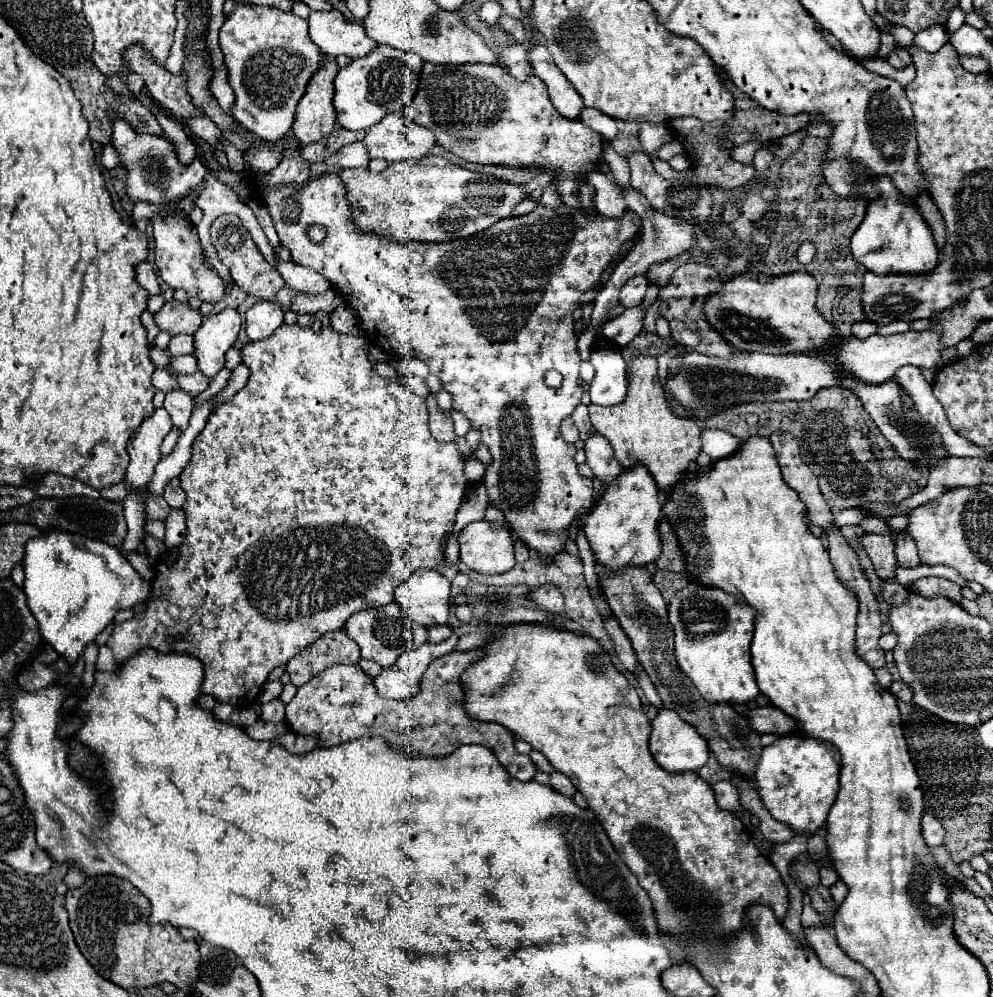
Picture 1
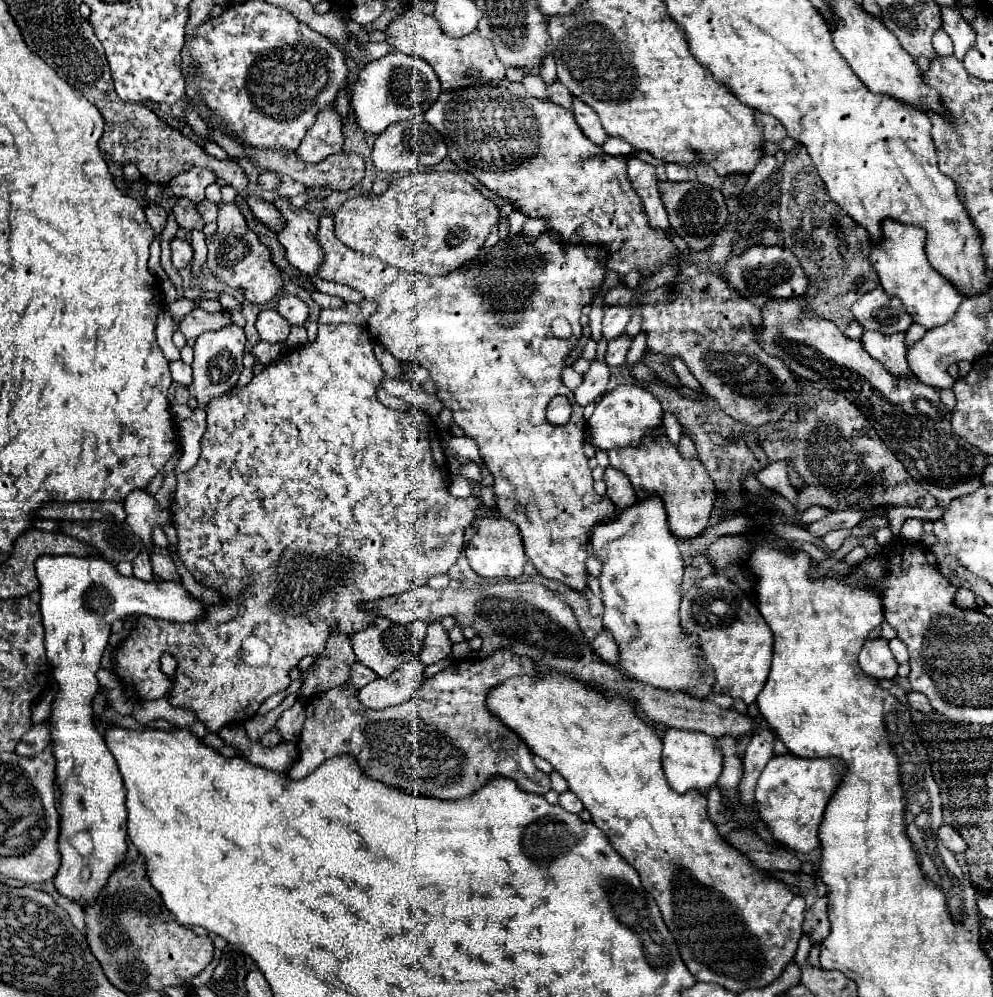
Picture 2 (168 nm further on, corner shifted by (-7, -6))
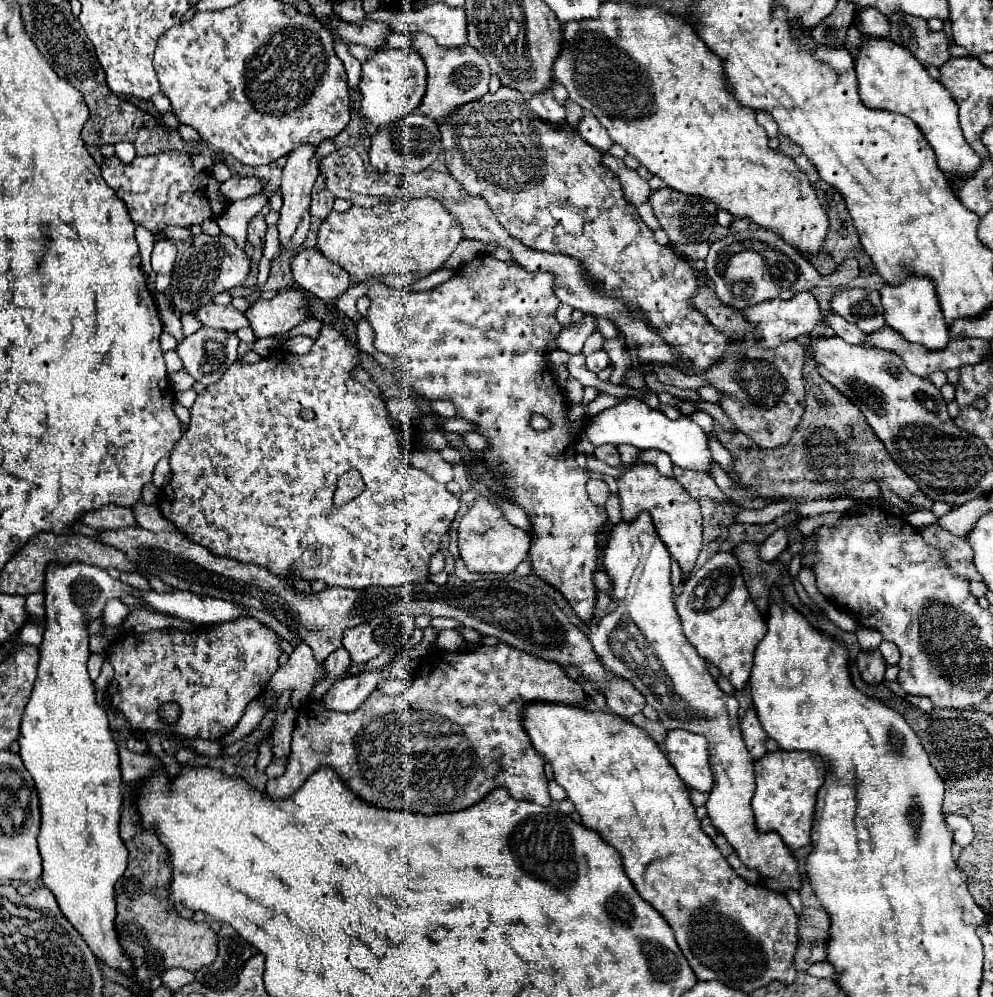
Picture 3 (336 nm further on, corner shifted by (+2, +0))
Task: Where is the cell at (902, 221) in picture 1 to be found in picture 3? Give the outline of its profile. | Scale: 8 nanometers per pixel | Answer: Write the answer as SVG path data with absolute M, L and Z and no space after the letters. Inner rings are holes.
M910 276L902 286L884 286L880 290L880 296L882 296L882 306L884 306L886 326L898 332L906 342L922 344L930 352L940 352L948 346L950 334L946 330L942 310L934 294L934 284L928 278Z

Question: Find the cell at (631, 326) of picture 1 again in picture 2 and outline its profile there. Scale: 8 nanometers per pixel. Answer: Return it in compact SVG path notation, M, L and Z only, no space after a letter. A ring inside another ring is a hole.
M627 334L611 338L609 348L607 348L607 358L605 358L607 366L611 366L611 368L621 366L625 362L625 358L627 358L627 352L629 352L631 344L633 344L633 338L627 336Z

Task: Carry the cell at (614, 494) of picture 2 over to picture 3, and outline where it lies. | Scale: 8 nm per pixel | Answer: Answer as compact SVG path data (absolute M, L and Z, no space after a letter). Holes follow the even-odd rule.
M610 496L610 500L606 502L606 512L608 512L608 522L610 524L618 524L622 518L620 518L620 500L618 496Z

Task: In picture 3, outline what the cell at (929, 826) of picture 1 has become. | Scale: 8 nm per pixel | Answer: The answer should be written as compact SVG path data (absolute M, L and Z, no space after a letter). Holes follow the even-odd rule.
M950 814L950 816L946 816L946 822L948 822L948 826L952 828L952 832L954 832L954 842L958 844L958 846L968 846L970 842L972 842L972 838L974 838L974 828L972 828L972 824L970 824L970 820L968 818L964 818L964 816L958 816L958 814Z

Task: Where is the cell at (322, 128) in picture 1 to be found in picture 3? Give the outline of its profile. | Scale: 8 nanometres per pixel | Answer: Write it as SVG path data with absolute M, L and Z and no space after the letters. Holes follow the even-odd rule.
M300 146L294 150L292 156L288 156L288 162L282 170L282 194L284 194L284 204L280 210L280 220L278 220L278 230L280 230L280 252L294 252L308 234L310 228L310 192L312 186L318 178L318 162L314 158L316 150L310 150L310 146Z

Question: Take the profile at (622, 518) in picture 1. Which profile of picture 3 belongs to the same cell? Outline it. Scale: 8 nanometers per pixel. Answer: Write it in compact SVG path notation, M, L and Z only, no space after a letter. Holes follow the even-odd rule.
M642 512L638 520L626 524L620 522L612 528L608 546L604 550L604 570L614 582L614 600L618 600L618 608L604 616L598 626L592 628L592 634L588 636L598 660L604 664L606 670L610 670L616 676L622 676L624 680L632 682L632 686L646 698L646 702L658 712L658 720L668 730L688 730L692 734L700 734L710 744L710 764L712 772L716 776L716 786L710 792L710 798L706 802L708 816L712 818L712 824L726 836L726 840L734 846L740 860L760 874L760 886L774 890L774 892L786 892L786 890L800 890L802 876L798 870L798 862L792 856L792 850L782 842L782 838L774 832L770 834L758 834L754 826L754 814L750 808L750 800L754 796L756 784L754 784L754 772L752 772L752 756L742 740L740 734L740 722L738 722L738 700L734 696L724 694L712 674L706 670L704 658L698 656L694 646L686 642L686 636L682 634L682 624L676 614L672 596L674 590L670 586L670 554L662 540L658 538L654 524L650 522L650 516Z

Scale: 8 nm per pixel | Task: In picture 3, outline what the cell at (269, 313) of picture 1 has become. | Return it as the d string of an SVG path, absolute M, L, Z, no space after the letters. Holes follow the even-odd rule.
M282 288L272 300L256 300L246 312L256 338L280 336L312 316L302 288Z

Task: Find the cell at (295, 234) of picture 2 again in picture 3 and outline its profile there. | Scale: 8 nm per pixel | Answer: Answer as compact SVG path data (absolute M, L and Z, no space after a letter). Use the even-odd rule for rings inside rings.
M318 250L298 252L292 258L292 274L304 290L330 306L334 306L336 298L350 286L350 276Z

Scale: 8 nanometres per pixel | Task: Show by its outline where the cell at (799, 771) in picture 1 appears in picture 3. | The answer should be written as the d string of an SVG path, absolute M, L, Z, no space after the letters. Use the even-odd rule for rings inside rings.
M766 752L754 762L756 794L752 798L752 810L758 832L776 832L782 836L788 848L798 850L810 844L810 830L816 810L816 792L824 784L826 768L820 758L810 752Z

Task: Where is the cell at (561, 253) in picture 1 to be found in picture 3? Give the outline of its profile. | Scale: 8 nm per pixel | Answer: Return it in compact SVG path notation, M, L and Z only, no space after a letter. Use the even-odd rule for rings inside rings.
M476 256L474 260L470 260L468 264L464 264L458 274L454 274L448 282L428 290L428 292L418 292L418 294L412 294L412 292L404 292L404 290L396 290L396 288L386 288L382 284L378 284L378 278L372 278L372 280L366 280L368 284L368 298L370 298L370 308L368 308L368 316L366 320L370 322L374 334L376 334L376 340L374 340L374 348L378 352L384 352L392 358L396 358L396 366L406 372L408 376L408 384L414 386L418 390L418 394L426 396L428 400L448 400L452 404L456 404L458 408L458 416L460 418L466 418L474 424L480 426L480 434L484 434L488 440L490 440L490 448L484 452L486 454L486 464L488 468L494 468L494 474L508 486L508 490L514 494L514 500L520 504L520 506L526 506L530 508L530 522L534 526L534 538L532 538L532 548L530 548L530 562L532 562L532 570L538 578L542 578L544 582L548 582L552 588L556 588L572 606L572 610L576 612L576 616L584 622L584 624L590 624L594 620L594 608L596 608L596 586L594 586L594 572L598 570L596 564L598 564L598 534L600 534L600 528L606 524L606 510L592 504L588 494L586 494L586 480L590 478L574 460L574 444L578 442L578 436L574 432L568 430L568 420L566 420L566 398L560 390L560 386L554 382L554 376L548 368L548 362L544 358L544 346L548 342L554 340L554 334L558 334L558 330L562 328L558 324L558 320L554 318L554 312L558 308L558 298L554 298L554 294L550 294L550 274L530 274L526 270L518 270L518 266L514 266L512 262L500 262L500 260L494 260L490 256ZM532 414L542 414L546 416L550 422L552 422L552 428L546 430L546 432L536 432L532 426L530 426L530 418Z

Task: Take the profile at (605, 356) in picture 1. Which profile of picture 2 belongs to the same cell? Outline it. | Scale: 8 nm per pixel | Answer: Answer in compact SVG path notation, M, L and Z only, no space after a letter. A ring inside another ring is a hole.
M619 384L613 392L607 392L603 400L595 406L593 416L587 422L591 444L601 450L639 444L643 432L655 430L661 424L663 424L663 408L659 400L639 384Z

